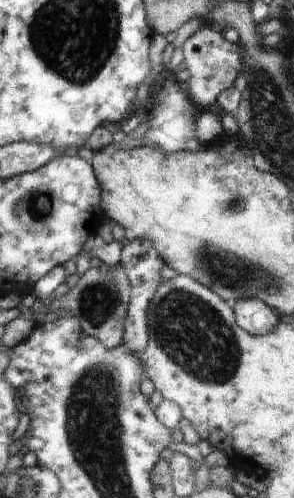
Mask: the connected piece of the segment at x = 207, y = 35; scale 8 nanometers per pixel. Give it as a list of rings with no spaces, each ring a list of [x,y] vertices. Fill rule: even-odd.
[[[208,25],[202,26],[186,39],[182,47],[186,67],[192,75],[192,79],[186,81],[184,87],[190,93],[192,101],[196,101],[204,110],[214,107],[218,95],[224,89],[234,86],[234,81],[242,71],[243,55],[240,45],[226,40],[222,34]]]

